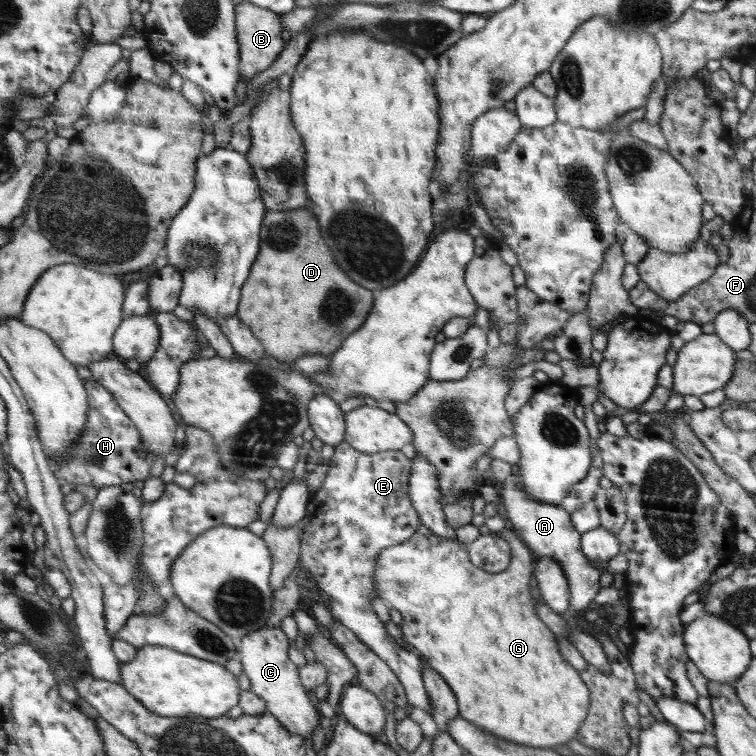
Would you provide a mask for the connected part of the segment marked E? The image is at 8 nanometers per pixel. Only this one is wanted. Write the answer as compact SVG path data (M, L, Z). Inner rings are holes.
M342 441L335 446L334 455L327 461L328 472L322 488L312 493L307 502L304 518L297 522L294 530L298 530L301 540L300 565L298 569L306 570L314 576L318 592L329 601L326 609L331 613L334 621L340 622L373 650L394 673L405 687L409 704L413 707L424 709L431 714L429 695L425 689L424 676L422 675L422 660L412 651L400 648L395 638L390 638L384 630L378 616L372 610L371 600L378 598L378 589L373 576L377 566L377 556L385 548L402 544L405 540L412 539L418 528L422 525L420 516L410 502L413 502L409 492L409 476L413 468L413 460L405 450L382 451L374 454L360 452L352 448L347 442Z

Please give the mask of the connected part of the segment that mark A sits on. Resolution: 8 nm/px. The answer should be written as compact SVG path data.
M513 472L503 482L503 486L499 489L499 496L509 526L512 526L522 536L522 540L526 541L529 548L532 548L534 554L542 558L551 558L557 560L558 564L561 564L561 568L564 568L565 575L568 577L570 586L570 607L574 610L574 621L578 621L580 614L584 612L584 608L590 606L592 598L598 594L601 586L598 584L602 572L609 572L610 574L624 573L629 567L629 560L626 555L620 550L619 553L606 562L604 568L600 566L594 566L590 562L589 557L582 554L580 550L580 534L573 524L573 520L570 520L570 515L566 510L562 510L560 506L554 506L554 504L546 504L532 498L529 494L526 494L524 488L521 488L521 480L517 476L516 472Z

